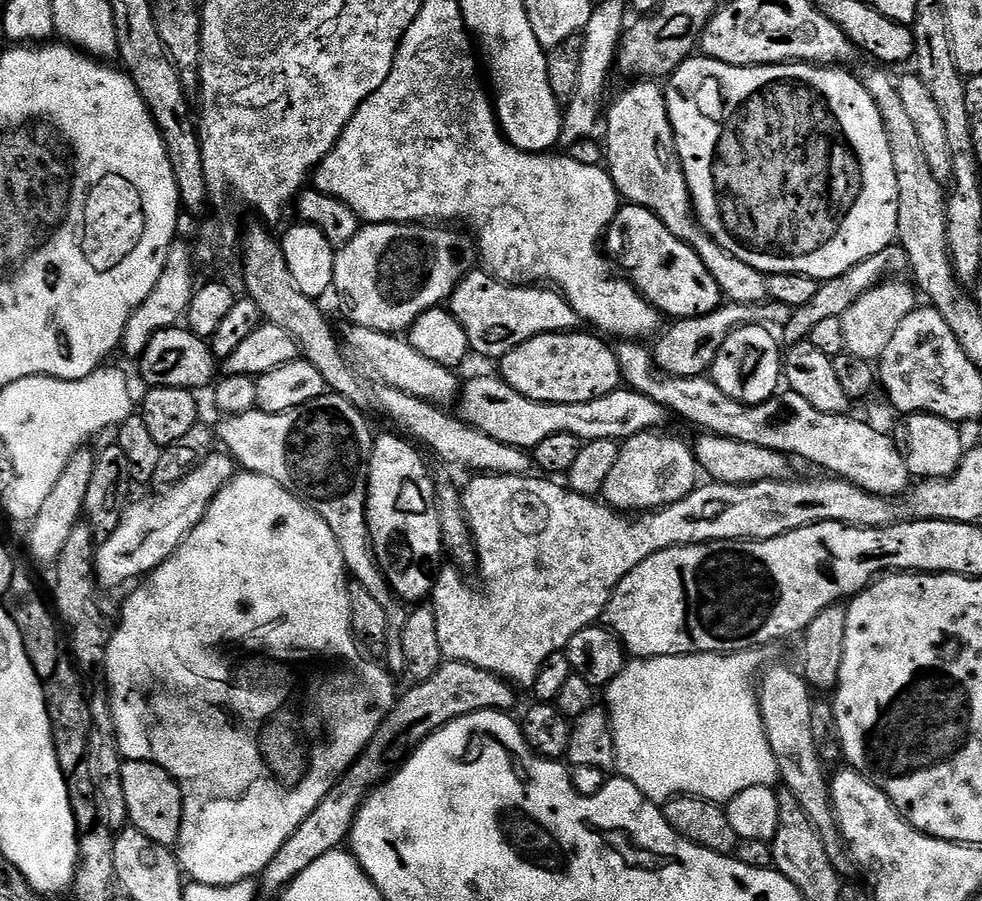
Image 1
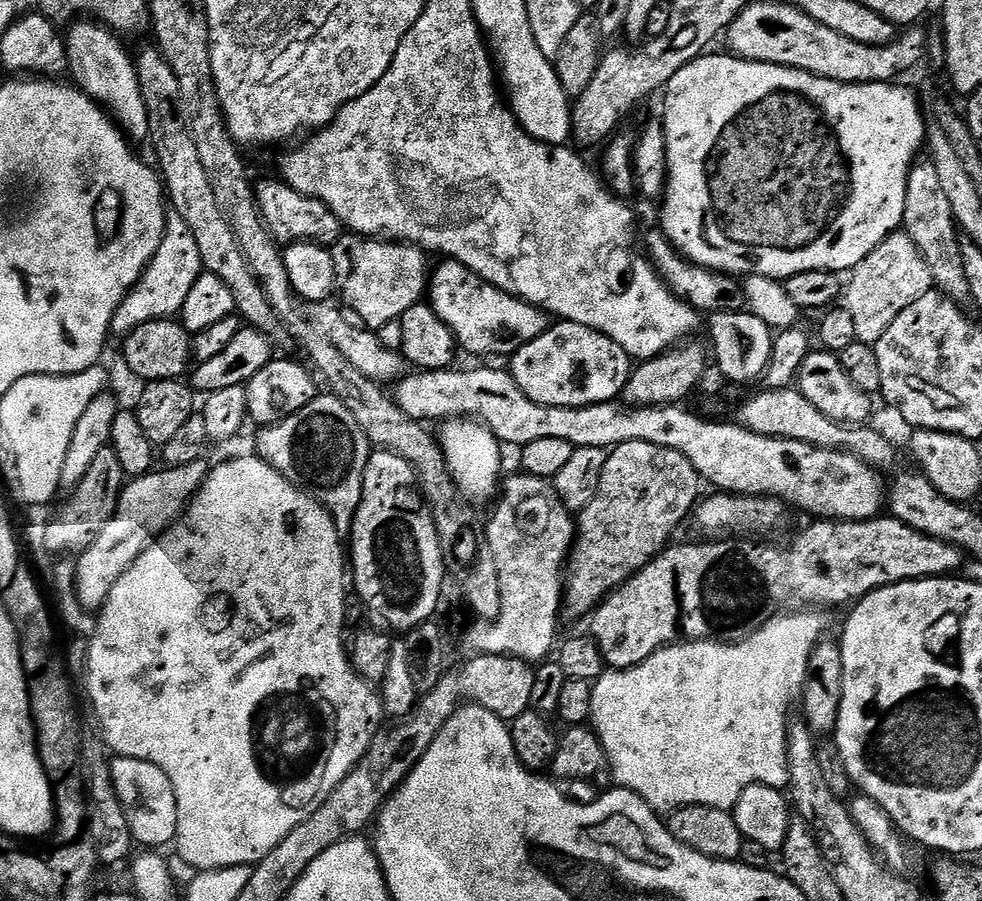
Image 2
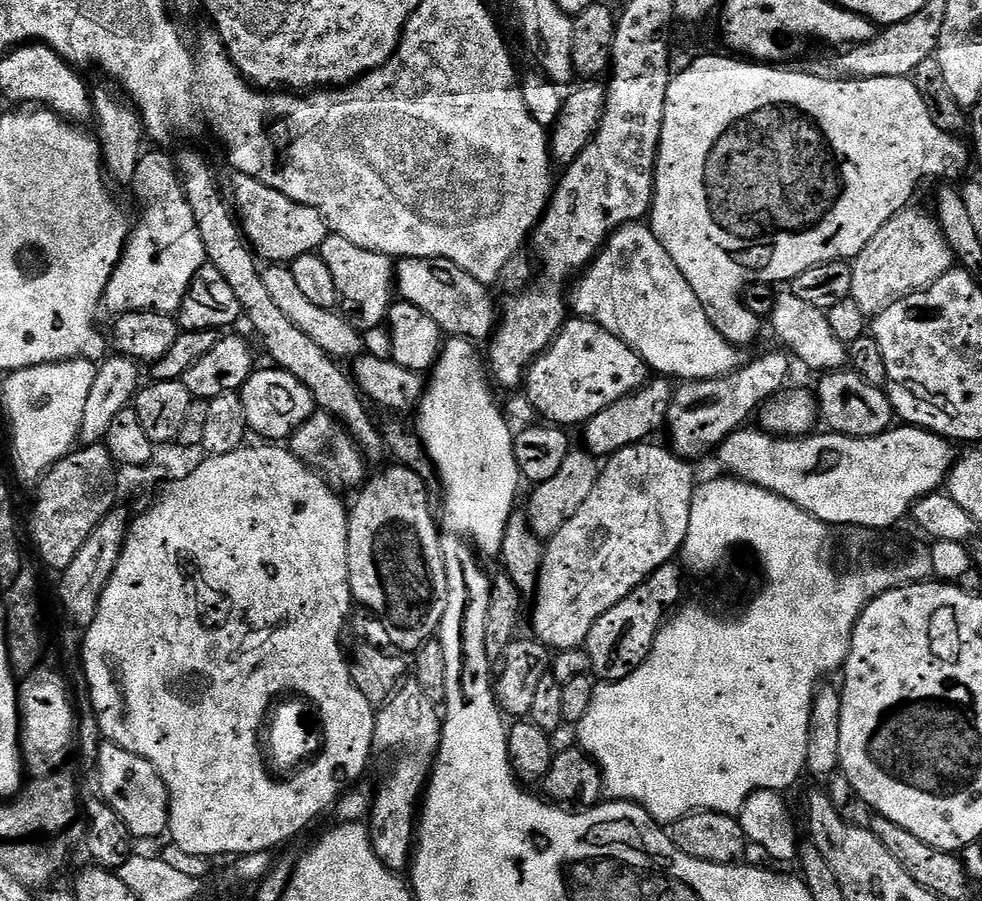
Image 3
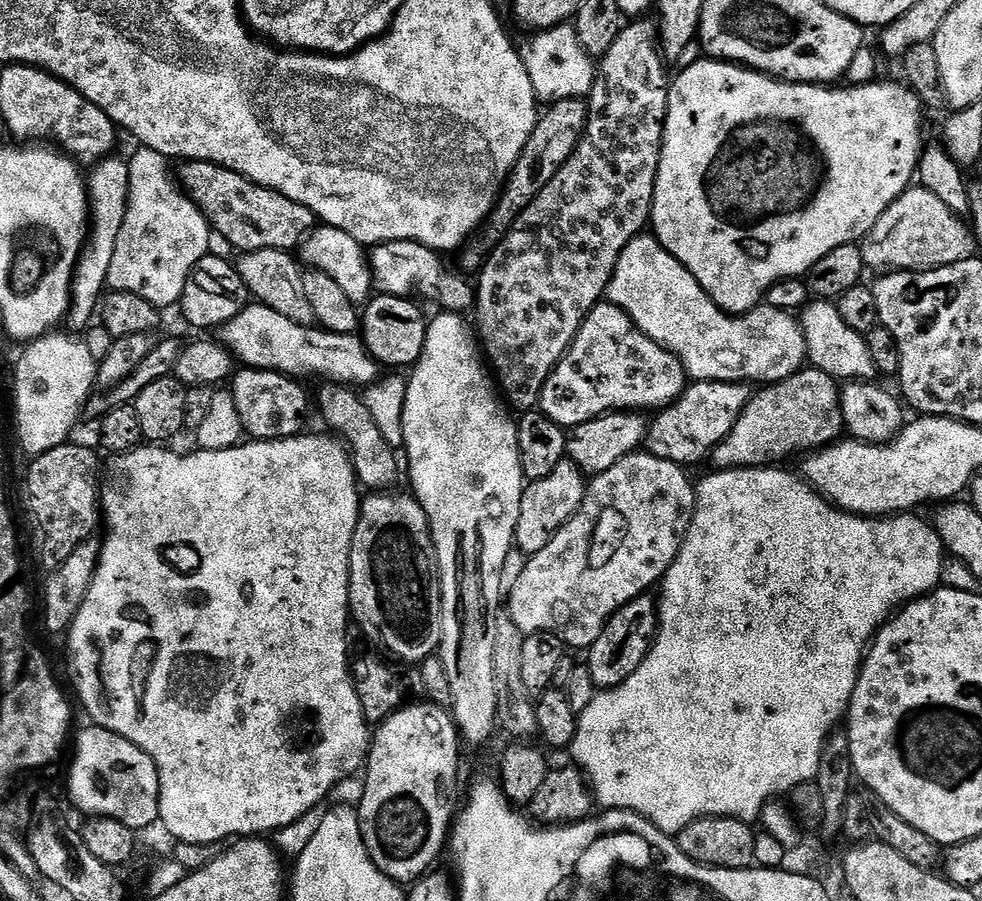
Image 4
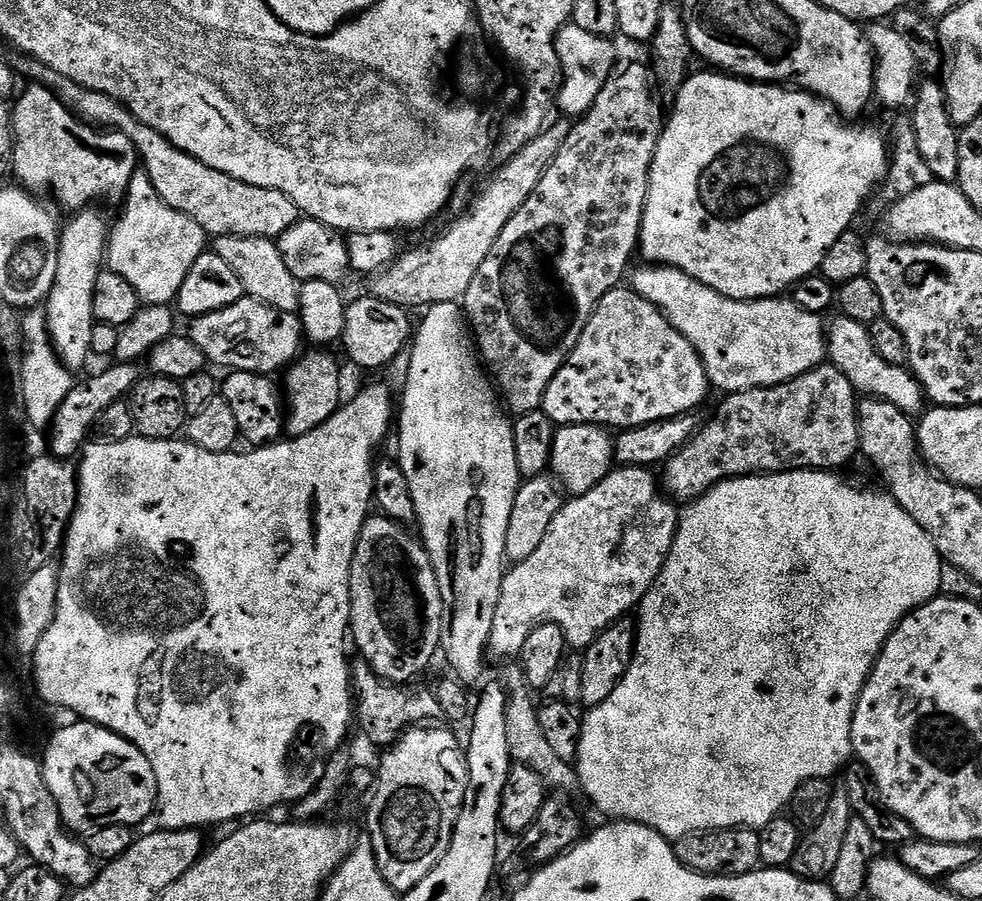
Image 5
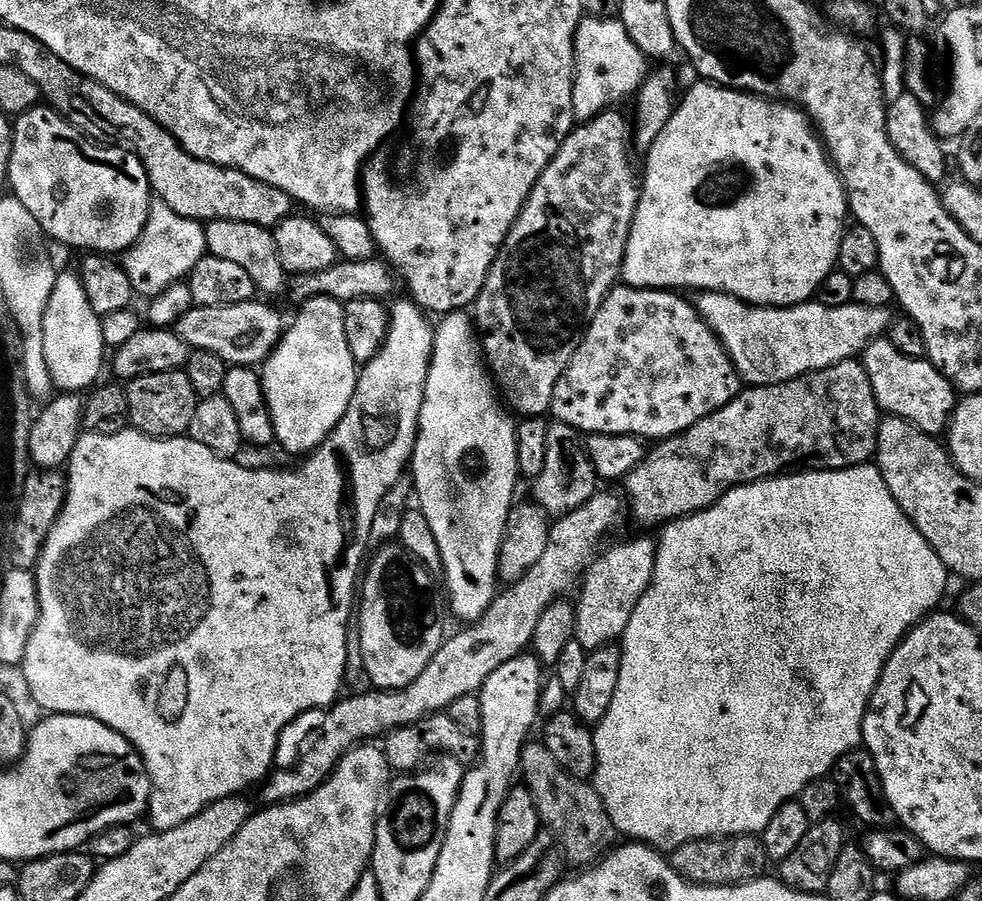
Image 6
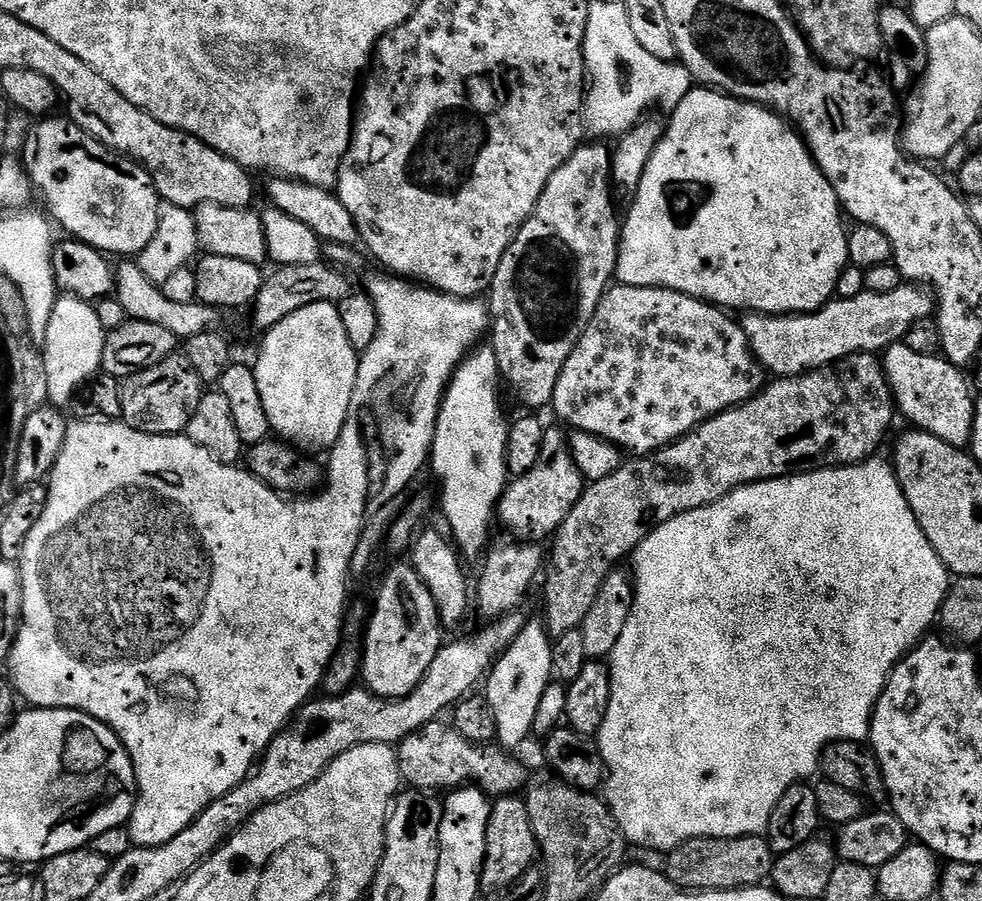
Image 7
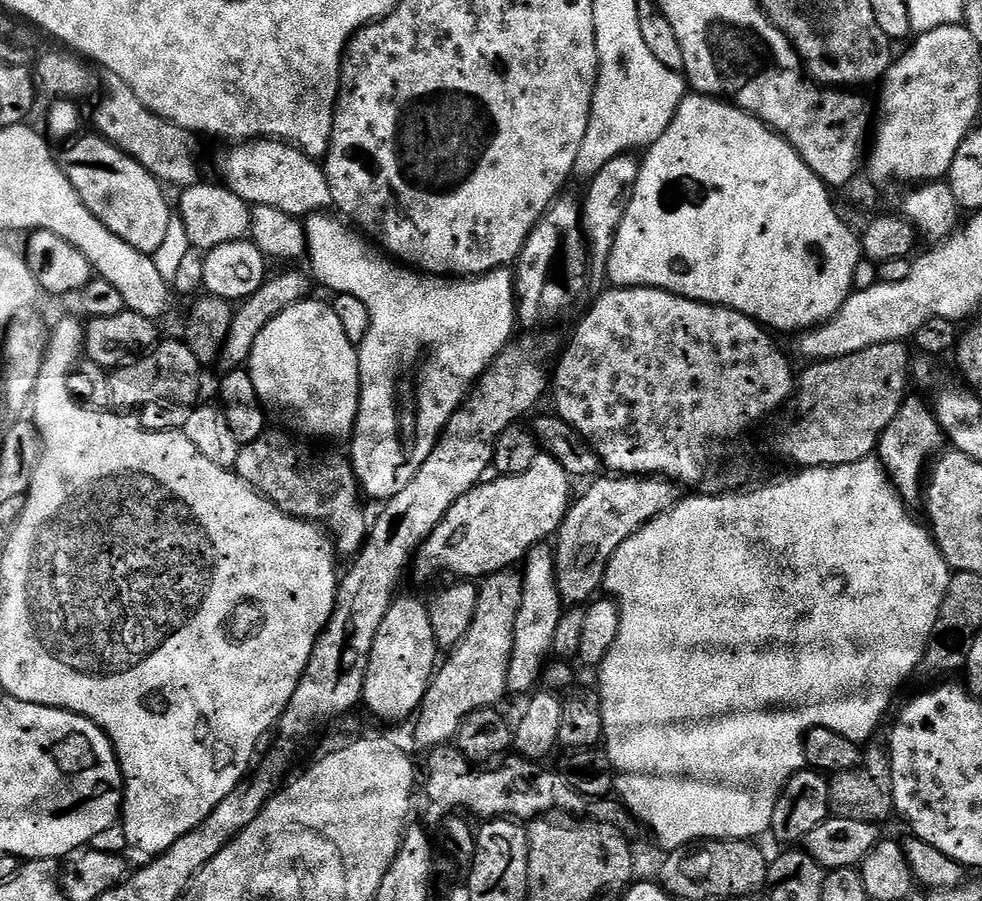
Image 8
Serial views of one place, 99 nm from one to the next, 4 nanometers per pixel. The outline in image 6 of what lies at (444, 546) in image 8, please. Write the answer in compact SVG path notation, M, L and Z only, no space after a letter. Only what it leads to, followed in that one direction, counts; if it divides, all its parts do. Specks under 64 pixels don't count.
M559 422L549 427L546 438L546 466L542 466L542 474L538 474L531 488L531 499L552 518L559 518L568 512L578 510L591 496L596 495L598 491L596 468L592 465L581 433Z

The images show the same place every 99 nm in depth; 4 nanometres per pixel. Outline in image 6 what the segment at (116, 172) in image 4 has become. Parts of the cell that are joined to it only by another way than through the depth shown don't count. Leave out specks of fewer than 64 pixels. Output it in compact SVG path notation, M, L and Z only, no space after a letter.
M61 271L56 278L54 294L50 294L50 306L46 306L46 366L52 368L53 385L68 390L72 384L72 376L84 376L89 372L96 376L100 368L96 363L100 356L97 348L103 345L102 330L100 329L100 317L94 314L94 306L90 306L88 295L80 277L75 271Z

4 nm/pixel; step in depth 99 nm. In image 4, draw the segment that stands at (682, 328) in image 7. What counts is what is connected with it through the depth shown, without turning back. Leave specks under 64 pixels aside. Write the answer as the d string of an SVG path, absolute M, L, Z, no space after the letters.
M601 302L593 306L590 314L582 322L582 326L578 330L578 334L574 338L574 342L568 347L568 355L564 356L559 362L556 369L553 370L546 378L546 382L542 386L542 394L540 395L539 411L546 413L550 419L560 425L565 430L571 430L580 424L585 424L591 420L595 420L597 416L603 416L606 412L638 412L647 413L647 408L651 410L659 410L668 407L684 392L686 385L689 383L690 377L685 372L682 362L672 352L666 350L662 346L658 346L658 342L654 342L646 334L642 334L642 330L638 330L638 326L623 312L618 306L607 302Z

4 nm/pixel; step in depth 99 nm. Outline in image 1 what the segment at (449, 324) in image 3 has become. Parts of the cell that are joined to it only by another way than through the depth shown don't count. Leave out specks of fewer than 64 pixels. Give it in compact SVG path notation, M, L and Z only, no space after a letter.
M473 270L460 281L450 297L450 310L466 330L469 349L475 355L489 356L492 362L530 338L548 332L571 332L582 324L579 314L555 287L503 284L484 270Z

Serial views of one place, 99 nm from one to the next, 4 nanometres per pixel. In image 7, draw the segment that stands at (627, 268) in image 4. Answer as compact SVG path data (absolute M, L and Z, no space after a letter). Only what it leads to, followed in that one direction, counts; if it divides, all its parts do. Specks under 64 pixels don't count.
M902 286L898 290L890 290L890 294L874 294L865 291L858 298L833 299L824 305L819 312L789 314L787 316L766 316L763 314L748 314L743 317L744 332L752 343L752 353L773 377L800 376L804 372L813 372L816 368L825 368L835 360L853 356L859 352L873 354L883 353L892 344L901 343L904 336L919 320L933 315L934 300L927 291L916 286Z

